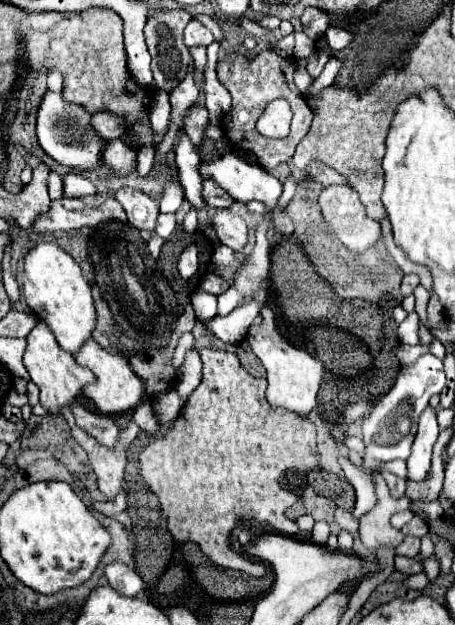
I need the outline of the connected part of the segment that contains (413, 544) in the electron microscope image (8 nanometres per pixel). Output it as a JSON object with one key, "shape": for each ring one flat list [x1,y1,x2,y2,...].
{"shape":[[405,537,403,543,395,549,395,555,403,555,403,557,415,557,419,553,419,539,417,537]]}

